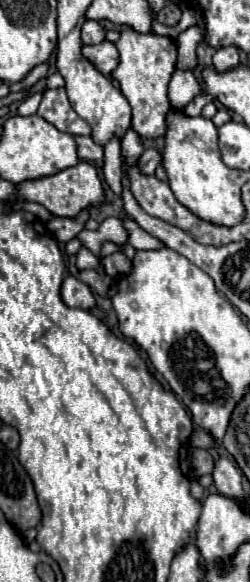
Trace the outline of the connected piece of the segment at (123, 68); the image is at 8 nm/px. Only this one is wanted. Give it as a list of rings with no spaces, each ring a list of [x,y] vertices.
[[[126,28],[120,32],[120,40],[116,42],[116,48],[120,52],[120,64],[112,70],[112,78],[120,84],[120,92],[126,96],[126,100],[132,106],[132,130],[140,136],[140,138],[158,138],[164,134],[164,118],[166,112],[170,108],[170,100],[168,100],[168,82],[170,76],[176,68],[176,44],[166,38],[166,36],[158,36],[158,34],[138,34],[132,28]]]

